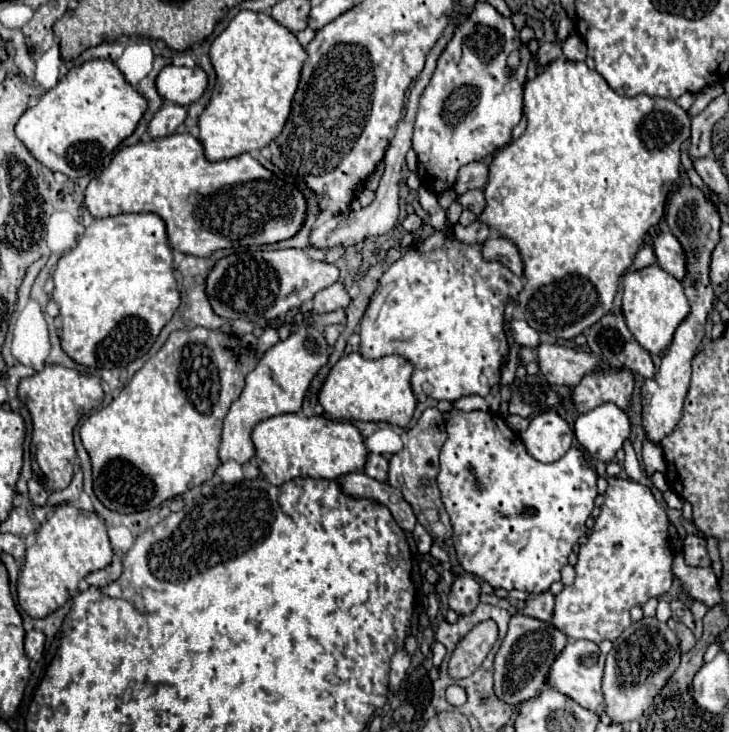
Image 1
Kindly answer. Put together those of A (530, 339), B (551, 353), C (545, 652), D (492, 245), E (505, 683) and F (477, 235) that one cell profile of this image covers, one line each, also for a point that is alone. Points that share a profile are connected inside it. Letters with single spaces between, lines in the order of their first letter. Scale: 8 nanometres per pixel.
A
B
C E
D
F

